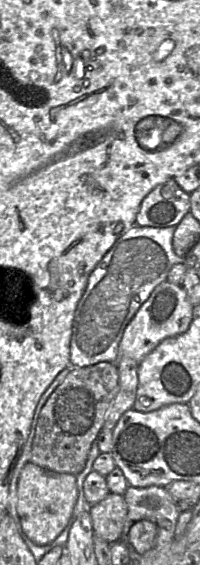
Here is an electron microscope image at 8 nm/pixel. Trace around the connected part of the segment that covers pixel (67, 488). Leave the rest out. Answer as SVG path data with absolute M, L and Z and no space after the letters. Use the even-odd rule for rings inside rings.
M29 462L19 473L17 496L17 512L23 532L37 545L50 544L72 516L78 498L76 476L50 471Z

